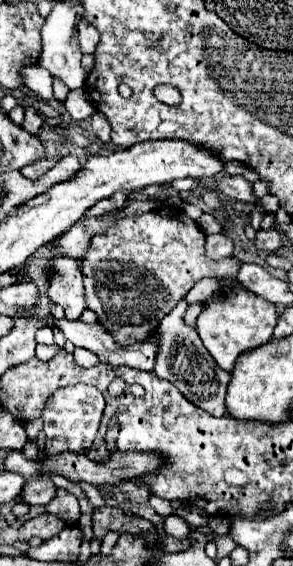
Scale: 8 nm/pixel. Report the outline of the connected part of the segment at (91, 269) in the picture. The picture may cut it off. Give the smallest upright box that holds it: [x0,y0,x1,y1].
[82,206,240,346]

